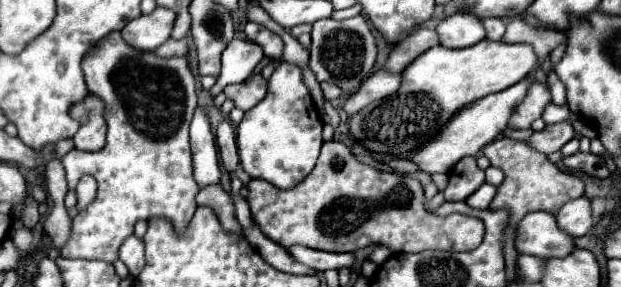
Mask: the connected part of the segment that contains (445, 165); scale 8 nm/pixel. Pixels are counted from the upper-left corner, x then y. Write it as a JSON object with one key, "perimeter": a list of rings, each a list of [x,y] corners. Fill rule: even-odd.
{"perimeter":[[[531,77],[519,81],[517,85],[505,89],[501,93],[487,95],[487,97],[479,99],[477,103],[473,103],[469,107],[463,107],[457,115],[453,115],[453,119],[449,119],[449,123],[445,123],[445,127],[441,129],[441,133],[435,139],[431,139],[425,147],[421,147],[415,155],[411,155],[409,161],[415,163],[419,171],[429,173],[429,175],[449,173],[457,165],[459,159],[479,153],[499,133],[503,133],[503,129],[509,123],[509,117],[513,115],[513,111],[517,109],[517,105],[523,101],[523,97],[527,93],[527,87],[529,87],[529,81],[531,81]]]}

